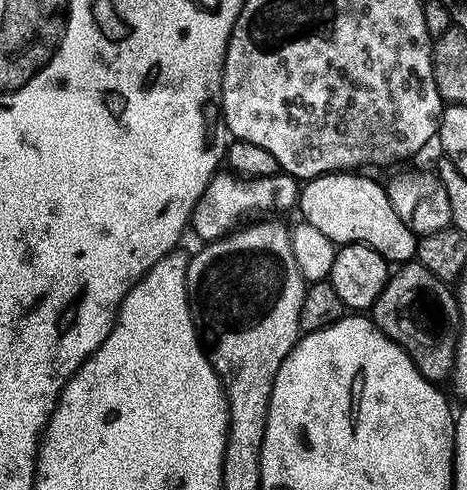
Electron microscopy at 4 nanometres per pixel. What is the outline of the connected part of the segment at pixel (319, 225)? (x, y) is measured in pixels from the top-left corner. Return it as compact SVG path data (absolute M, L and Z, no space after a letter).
M339 171L325 173L305 182L298 190L297 212L302 213L301 220L307 225L316 227L316 231L321 231L336 247L360 243L380 251L380 255L387 263L413 262L418 255L418 234L411 231L408 223L400 219L400 215L396 215L392 199L388 199L386 194L386 185L383 182L373 181L370 177L361 177L362 175L358 171Z

